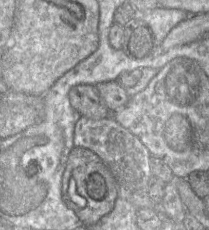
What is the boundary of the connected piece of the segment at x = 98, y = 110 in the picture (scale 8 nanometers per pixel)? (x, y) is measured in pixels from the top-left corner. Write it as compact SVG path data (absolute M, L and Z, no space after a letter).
M76 85L70 89L68 96L72 108L79 116L90 119L112 116L94 85Z

